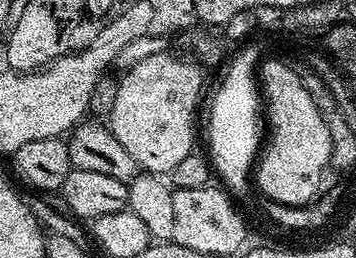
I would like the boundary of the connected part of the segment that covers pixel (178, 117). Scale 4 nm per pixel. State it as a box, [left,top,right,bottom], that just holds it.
[108,54,204,175]

